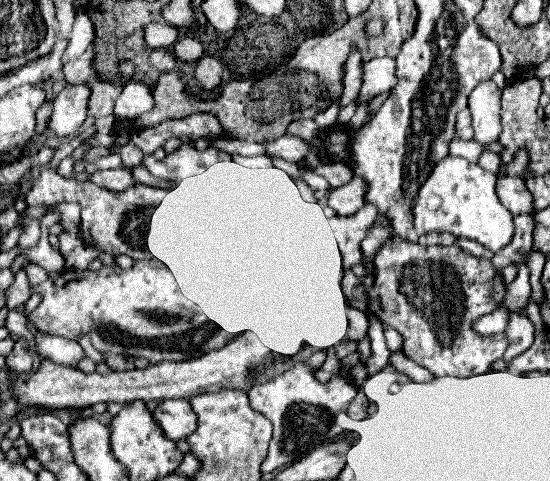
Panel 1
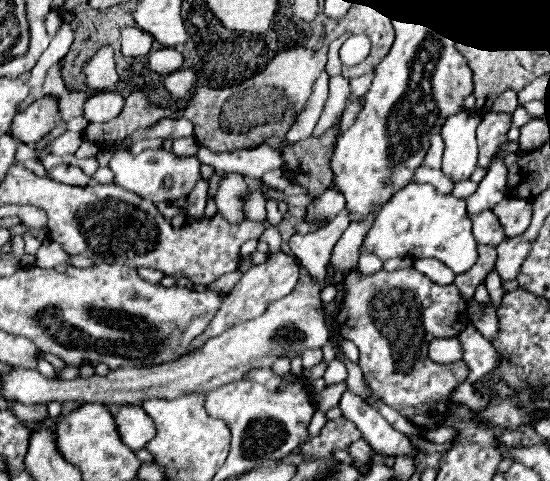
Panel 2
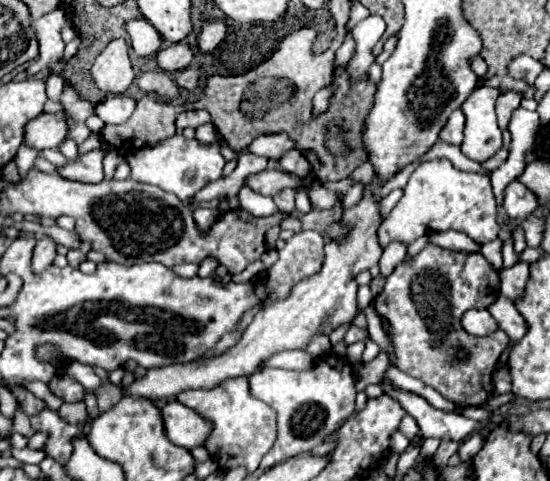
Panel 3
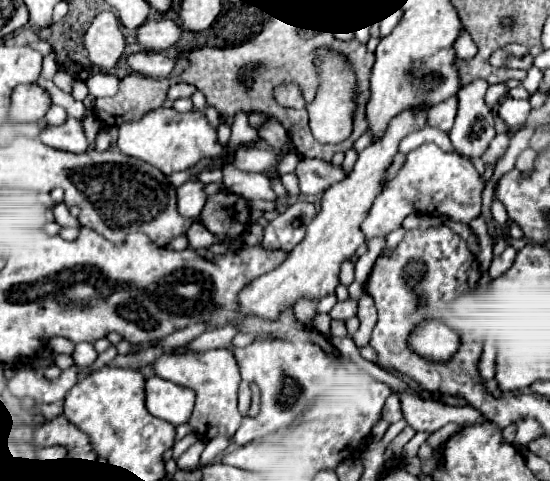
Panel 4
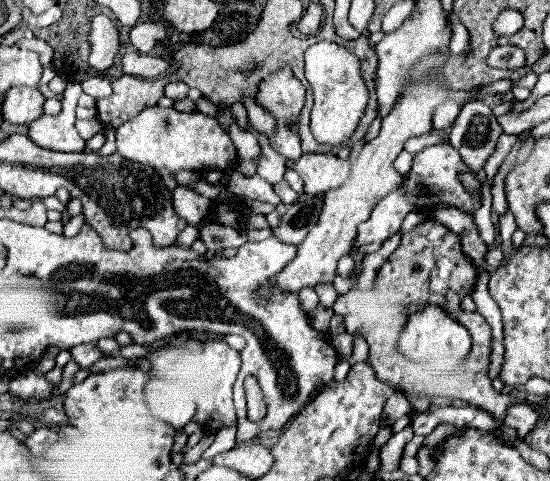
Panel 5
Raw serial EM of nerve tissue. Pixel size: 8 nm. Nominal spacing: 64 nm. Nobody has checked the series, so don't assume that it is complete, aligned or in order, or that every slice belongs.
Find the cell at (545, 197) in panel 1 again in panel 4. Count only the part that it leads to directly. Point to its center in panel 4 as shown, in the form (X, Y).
(525, 160)

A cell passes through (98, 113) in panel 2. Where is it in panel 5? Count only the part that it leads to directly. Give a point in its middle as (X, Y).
(97, 87)

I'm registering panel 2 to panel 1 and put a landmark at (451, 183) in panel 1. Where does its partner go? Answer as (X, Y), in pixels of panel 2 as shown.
(420, 207)

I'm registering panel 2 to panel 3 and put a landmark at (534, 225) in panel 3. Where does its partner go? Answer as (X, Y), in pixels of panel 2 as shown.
(506, 257)

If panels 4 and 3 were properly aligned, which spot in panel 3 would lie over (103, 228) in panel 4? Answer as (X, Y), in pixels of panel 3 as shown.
(118, 257)

